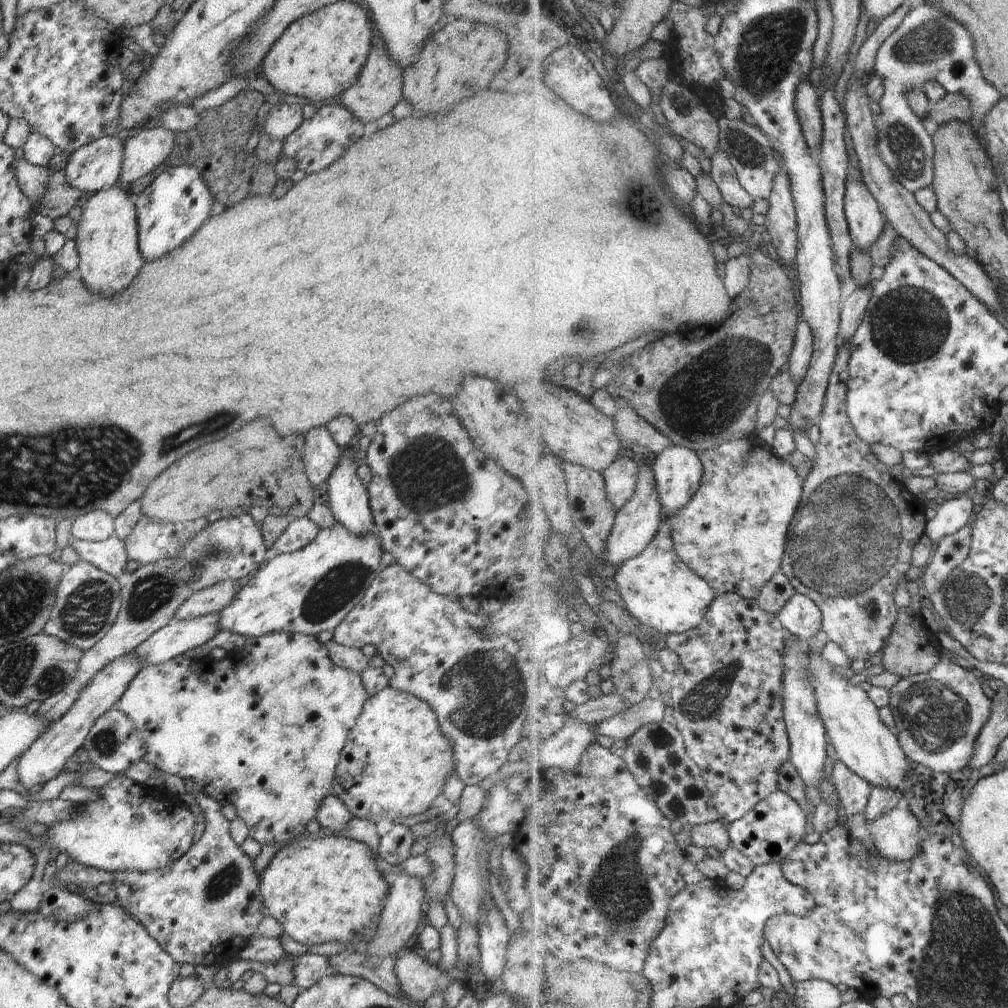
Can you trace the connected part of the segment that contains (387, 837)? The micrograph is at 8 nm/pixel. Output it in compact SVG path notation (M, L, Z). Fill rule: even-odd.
M394 824L391 830L380 838L378 854L394 868L404 860L411 859L411 846L416 838L406 826Z

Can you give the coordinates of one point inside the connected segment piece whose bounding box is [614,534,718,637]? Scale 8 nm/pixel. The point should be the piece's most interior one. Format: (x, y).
(661, 590)

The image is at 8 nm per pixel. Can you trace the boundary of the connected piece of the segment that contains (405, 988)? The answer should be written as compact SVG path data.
M405 948L394 959L394 972L401 993L413 1002L426 1004L432 994L446 993L451 978L446 972L440 972L439 967L432 966L420 951Z

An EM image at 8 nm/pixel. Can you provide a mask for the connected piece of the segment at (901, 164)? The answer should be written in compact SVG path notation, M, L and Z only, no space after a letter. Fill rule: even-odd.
M926 1L913 10L904 23L880 48L875 72L886 82L882 111L875 115L878 128L878 148L884 162L891 166L900 184L912 193L933 186L936 179L936 146L931 126L916 114L908 102L912 88L924 89L926 82L938 82L954 94L966 94L974 108L972 126L980 134L986 116L1002 101L1002 94L986 79L976 60L976 40L972 32L958 24L938 4Z

